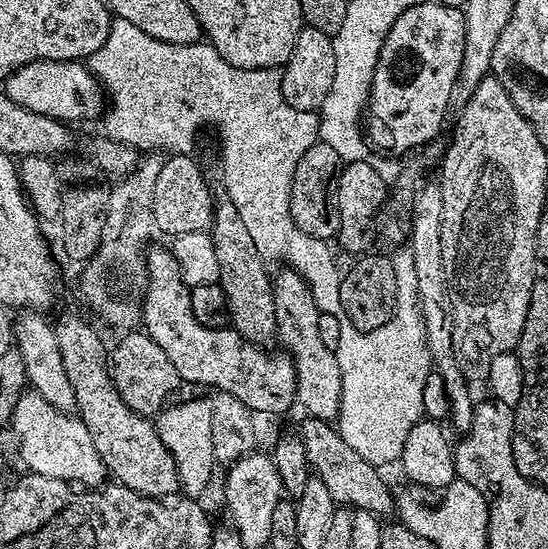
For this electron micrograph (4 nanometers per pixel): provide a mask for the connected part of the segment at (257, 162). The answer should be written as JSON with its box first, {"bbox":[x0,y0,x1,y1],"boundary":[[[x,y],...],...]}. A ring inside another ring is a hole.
{"bbox":[88,18,434,468],"boundary":[[[114,18],[111,21],[108,40],[104,40],[102,47],[89,58],[88,65],[94,71],[94,77],[102,83],[105,93],[108,95],[108,109],[104,114],[104,123],[106,122],[105,133],[116,142],[123,142],[125,146],[133,146],[139,152],[163,152],[162,150],[166,150],[165,152],[169,152],[170,154],[190,154],[193,151],[194,141],[198,138],[198,133],[205,126],[215,126],[218,129],[218,138],[222,141],[222,180],[226,184],[227,194],[225,195],[232,204],[236,204],[236,212],[240,212],[240,217],[244,219],[244,225],[247,226],[248,233],[252,235],[252,241],[256,244],[256,248],[260,251],[262,257],[266,259],[267,263],[287,262],[290,265],[287,267],[293,273],[300,275],[308,284],[308,288],[313,294],[314,303],[318,306],[319,313],[334,315],[340,322],[339,347],[335,351],[341,374],[341,412],[336,419],[337,431],[348,442],[350,448],[353,448],[361,458],[364,458],[366,462],[373,464],[377,468],[384,468],[384,465],[392,462],[397,463],[402,457],[404,443],[408,438],[408,434],[415,427],[415,424],[423,419],[424,383],[434,366],[433,358],[427,344],[422,306],[418,303],[418,287],[413,284],[407,284],[407,286],[406,284],[400,284],[398,286],[397,306],[393,310],[388,323],[380,325],[379,328],[365,331],[360,330],[348,320],[347,314],[343,312],[343,304],[340,299],[342,274],[340,273],[340,269],[338,270],[337,264],[334,263],[334,254],[330,251],[331,243],[324,238],[308,236],[300,228],[296,228],[296,224],[292,220],[292,212],[290,211],[292,176],[296,172],[296,164],[300,164],[304,152],[308,152],[308,148],[312,148],[312,144],[319,141],[317,113],[312,110],[297,110],[296,108],[292,108],[292,104],[288,104],[288,100],[284,100],[281,69],[245,70],[244,68],[236,68],[232,64],[228,64],[228,60],[224,60],[224,56],[220,56],[220,52],[216,52],[216,48],[207,44],[205,41],[199,40],[193,42],[190,46],[168,44],[164,40],[156,40],[152,36],[148,36],[148,32],[140,32],[140,28],[136,28],[136,24],[128,24],[128,20],[124,20],[123,18]]]}

